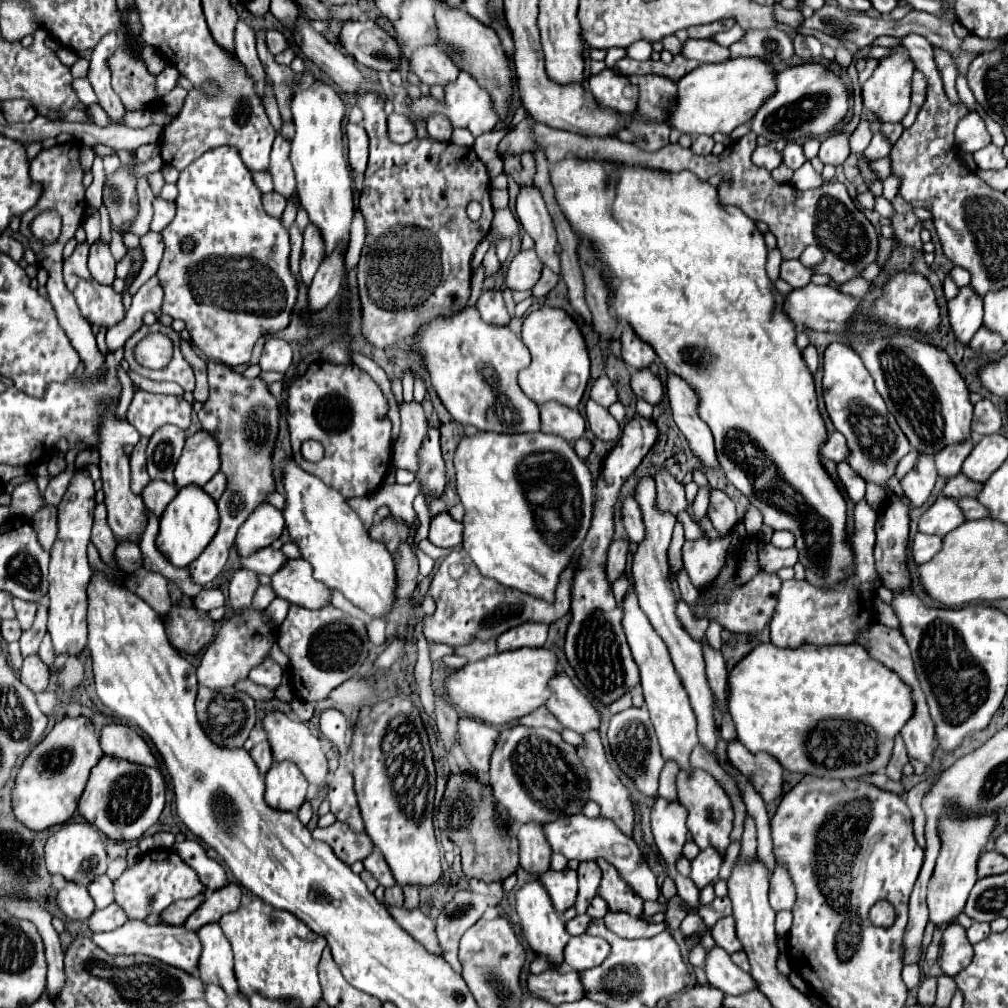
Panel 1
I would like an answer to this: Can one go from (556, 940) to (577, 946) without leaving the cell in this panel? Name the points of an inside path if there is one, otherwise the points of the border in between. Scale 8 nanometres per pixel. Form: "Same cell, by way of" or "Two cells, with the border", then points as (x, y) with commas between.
Two cells, with the border (564, 967), (563, 952), (571, 936)

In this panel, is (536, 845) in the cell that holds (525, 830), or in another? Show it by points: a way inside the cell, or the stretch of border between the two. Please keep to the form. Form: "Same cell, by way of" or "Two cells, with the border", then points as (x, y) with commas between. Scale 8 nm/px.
Same cell, by way of (534, 835)

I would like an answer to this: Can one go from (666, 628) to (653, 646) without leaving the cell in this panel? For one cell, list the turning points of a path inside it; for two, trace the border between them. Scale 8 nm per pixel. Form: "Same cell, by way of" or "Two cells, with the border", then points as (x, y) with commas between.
Two cells, with the border (644, 612), (647, 620), (654, 627), (655, 632), (666, 643), (667, 652), (670, 653), (674, 665)

